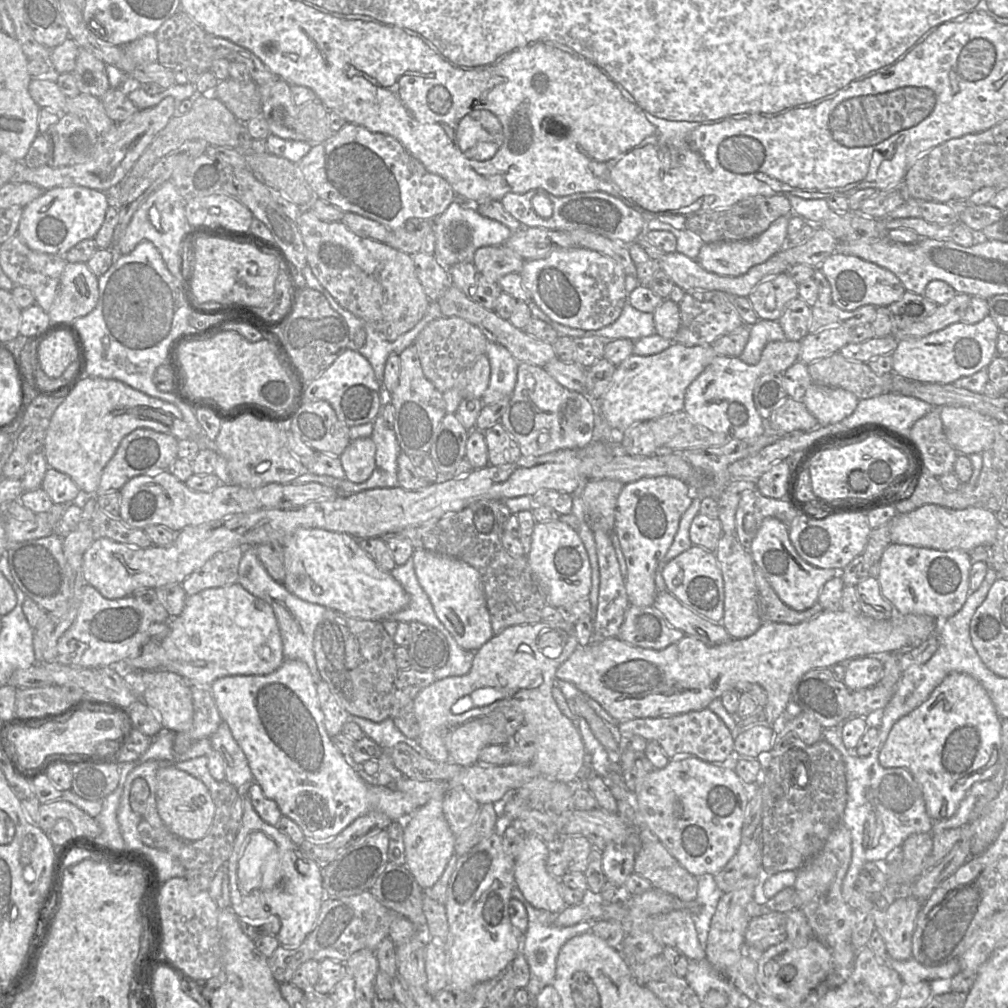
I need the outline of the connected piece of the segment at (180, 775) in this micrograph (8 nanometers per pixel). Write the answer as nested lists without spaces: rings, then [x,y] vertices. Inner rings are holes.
[[[174,766],[160,768],[157,772],[156,806],[167,829],[182,840],[191,842],[207,835],[215,815],[215,803],[207,787]]]

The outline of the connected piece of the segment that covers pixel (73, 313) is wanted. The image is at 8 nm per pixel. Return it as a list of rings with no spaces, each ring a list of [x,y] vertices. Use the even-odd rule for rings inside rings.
[[[68,262],[61,275],[48,315],[51,322],[74,321],[87,315],[98,302],[98,276],[84,262]]]

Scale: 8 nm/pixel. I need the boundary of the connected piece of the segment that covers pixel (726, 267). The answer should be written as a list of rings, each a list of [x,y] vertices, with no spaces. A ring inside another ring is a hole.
[[[783,216],[774,221],[768,229],[755,238],[743,241],[705,243],[695,260],[709,272],[722,276],[740,276],[788,246],[788,223],[789,216]]]

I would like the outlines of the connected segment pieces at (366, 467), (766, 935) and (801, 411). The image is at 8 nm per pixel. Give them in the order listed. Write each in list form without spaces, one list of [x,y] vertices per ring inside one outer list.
[[[371,438],[351,440],[339,455],[345,478],[353,483],[366,481],[374,472],[376,446]]]
[[[770,912],[753,917],[745,932],[745,943],[749,948],[764,951],[787,939],[787,914]]]
[[[787,398],[765,420],[765,433],[809,432],[819,426],[815,416],[801,401]]]

